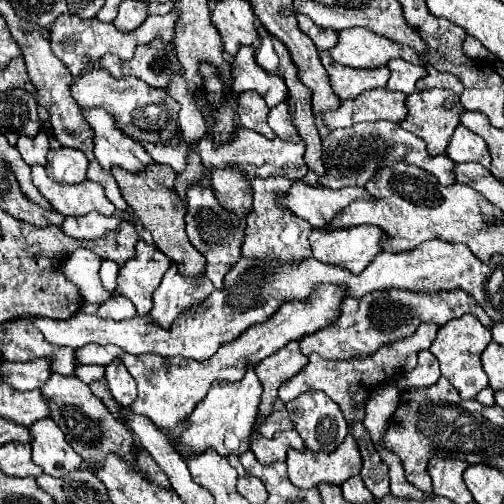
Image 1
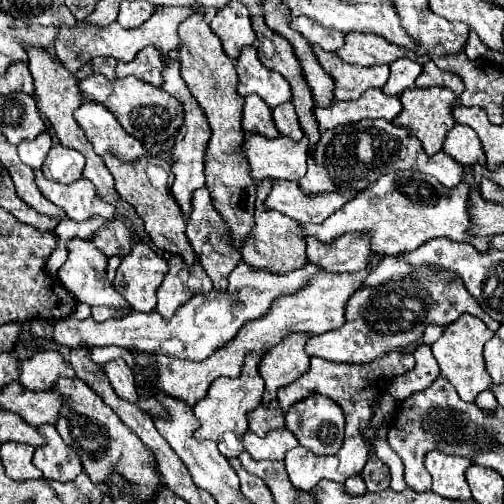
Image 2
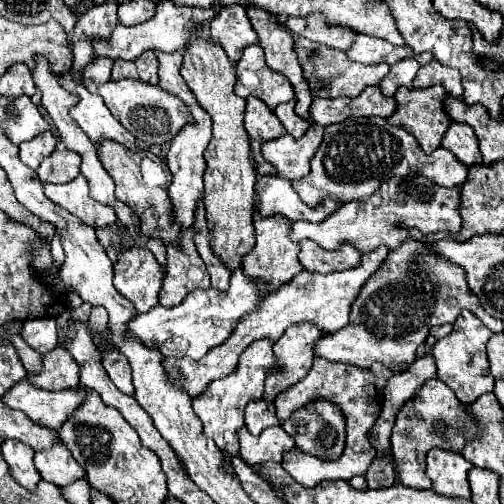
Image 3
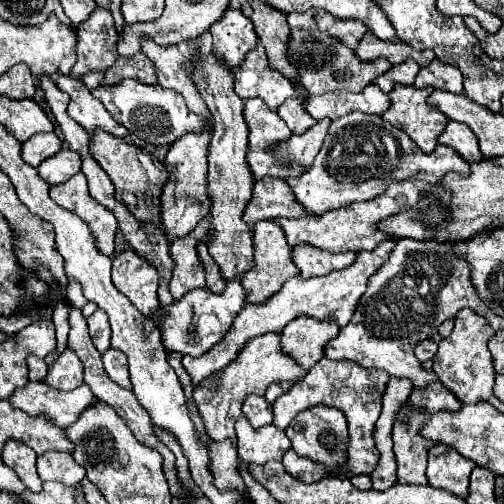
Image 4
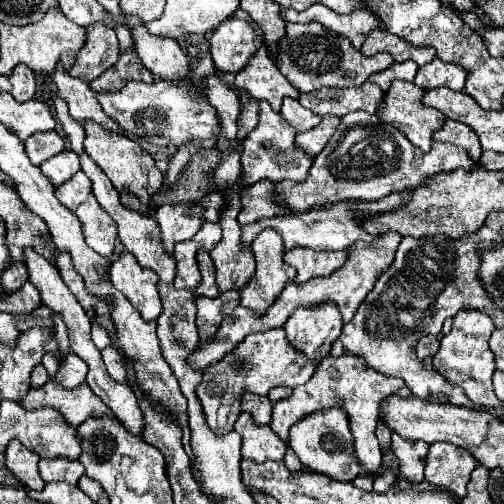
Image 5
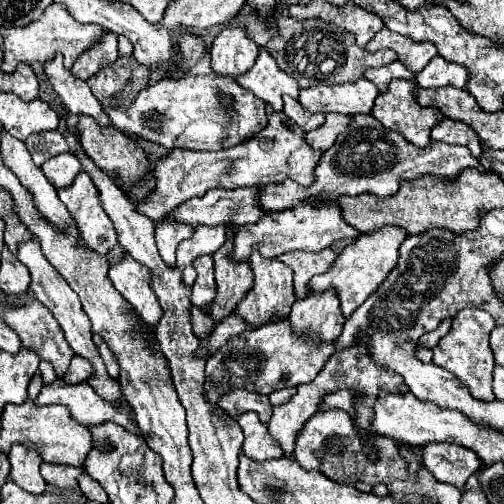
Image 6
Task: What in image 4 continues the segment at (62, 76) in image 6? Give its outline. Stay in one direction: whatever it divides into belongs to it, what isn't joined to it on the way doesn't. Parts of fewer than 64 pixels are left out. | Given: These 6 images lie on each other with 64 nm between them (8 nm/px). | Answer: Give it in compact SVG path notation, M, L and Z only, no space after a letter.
M58 72L56 74L56 86L70 96L68 114L88 134L94 132L96 126L100 126L102 130L106 130L108 134L114 134L118 138L126 138L128 136L128 130L124 130L122 124L116 124L116 120L112 120L108 110L100 104L100 100L96 100L90 94L90 90L86 88L86 84L80 78L70 78L70 76Z

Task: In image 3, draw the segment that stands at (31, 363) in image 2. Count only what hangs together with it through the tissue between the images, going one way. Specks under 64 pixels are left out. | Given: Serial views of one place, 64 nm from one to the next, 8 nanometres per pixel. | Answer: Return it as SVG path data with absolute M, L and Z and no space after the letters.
M56 346L52 352L44 354L42 360L44 360L42 372L36 376L28 376L28 380L36 388L66 390L80 386L80 368L66 348Z

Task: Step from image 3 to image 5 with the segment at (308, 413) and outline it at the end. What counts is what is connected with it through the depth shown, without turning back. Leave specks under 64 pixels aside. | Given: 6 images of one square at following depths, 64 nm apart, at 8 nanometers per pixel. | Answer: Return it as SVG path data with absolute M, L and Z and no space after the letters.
M326 408L324 412L314 412L312 416L306 416L306 420L300 420L298 424L294 424L292 432L290 432L290 448L296 452L296 456L304 464L304 468L310 468L312 472L326 474L338 482L352 482L358 476L378 478L384 470L392 470L396 474L396 480L394 480L396 490L412 490L412 492L426 492L430 488L436 490L436 486L428 484L428 480L414 482L414 484L410 484L408 480L402 480L398 476L398 462L396 462L396 456L392 450L388 450L388 454L382 456L382 464L378 470L368 472L366 468L362 468L356 454L354 454L354 438L350 434L348 414L342 408Z

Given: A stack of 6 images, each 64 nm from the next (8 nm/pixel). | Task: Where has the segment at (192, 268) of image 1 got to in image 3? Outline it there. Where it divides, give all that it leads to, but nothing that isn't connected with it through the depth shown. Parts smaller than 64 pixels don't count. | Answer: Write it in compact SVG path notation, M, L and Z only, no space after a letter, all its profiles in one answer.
M102 140L102 144L98 146L98 158L100 158L104 170L110 174L110 178L116 184L116 198L122 200L124 204L128 204L136 212L136 216L140 218L140 230L144 234L148 234L148 236L160 236L166 244L174 244L174 242L180 240L180 226L172 220L172 204L170 204L168 194L166 194L168 182L162 188L146 186L146 182L144 182L144 178L140 174L140 160L144 156L150 156L154 162L164 164L152 152L130 150L130 148L124 148L122 144L118 144L114 140Z

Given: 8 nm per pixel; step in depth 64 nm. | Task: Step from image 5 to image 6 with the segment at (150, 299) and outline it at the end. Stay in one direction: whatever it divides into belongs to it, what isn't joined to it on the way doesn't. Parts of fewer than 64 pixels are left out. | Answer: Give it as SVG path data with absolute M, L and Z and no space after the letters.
M126 256L122 264L110 266L108 278L114 284L114 288L134 306L134 310L146 324L158 324L162 308L156 300L156 294L150 288L150 272L146 266L138 264L132 256Z

